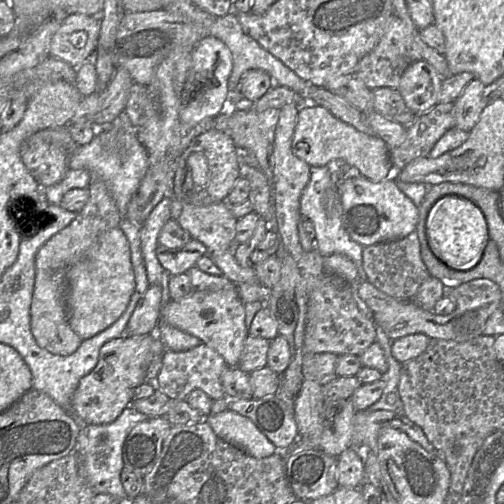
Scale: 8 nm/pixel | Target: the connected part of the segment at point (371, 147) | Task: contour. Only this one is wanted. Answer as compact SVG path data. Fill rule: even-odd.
M313 102L298 111L298 119L294 130L291 149L294 155L308 163L311 167L324 166L332 160L343 160L350 166L356 168L360 175L373 182L394 179L396 177L397 169L391 162L389 147L384 140L377 135L368 135L357 130L335 117L327 108L321 107Z

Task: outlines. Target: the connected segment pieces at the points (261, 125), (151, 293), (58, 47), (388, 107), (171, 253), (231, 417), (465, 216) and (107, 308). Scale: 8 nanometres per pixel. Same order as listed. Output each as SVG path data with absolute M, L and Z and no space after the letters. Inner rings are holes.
M228 106L218 115L212 118L204 118L199 126L206 128L206 130L222 131L232 138L237 147L252 152L260 164L260 169L266 174L269 185L272 184L273 188L272 153L278 119L279 109L277 108L268 108L262 112L256 112L253 110L238 110L235 106Z
M149 285L126 326L126 334L130 336L155 334L160 322L161 307L160 286Z
M69 14L51 39L48 57L58 58L77 68L86 59L93 58L99 32L98 17Z
M375 88L372 89L372 95L374 111L386 119L400 123L405 127L415 121L417 115L407 107L396 88Z
M193 238L180 248L168 248L161 244L156 248L160 264L170 275L186 273L199 258L208 254L207 247Z
M226 409L204 419L222 440L254 458L265 458L278 451L276 446L247 417Z
M447 195L435 202L426 221L429 246L434 255L447 266L457 270L470 270L481 260L487 243L485 228L478 226L478 210L471 201L463 197Z
M119 228L104 232L83 258L67 272L66 304L72 330L82 339L90 339L110 327L124 313L135 290L129 241Z

